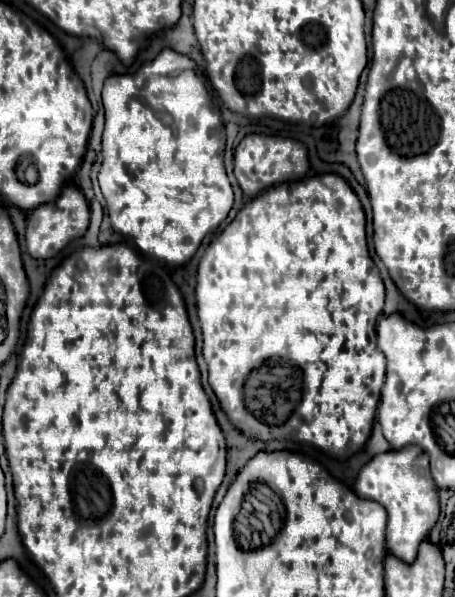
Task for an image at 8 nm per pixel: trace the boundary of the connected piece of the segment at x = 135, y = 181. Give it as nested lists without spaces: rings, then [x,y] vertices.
[[[166,48],[136,74],[110,76],[102,90],[106,128],[102,136],[104,162],[98,182],[106,198],[112,228],[130,236],[144,254],[178,266],[190,262],[204,236],[224,222],[234,204],[234,192],[224,170],[226,134],[220,108],[210,102],[204,80],[194,76],[194,72],[196,64],[188,56]]]

